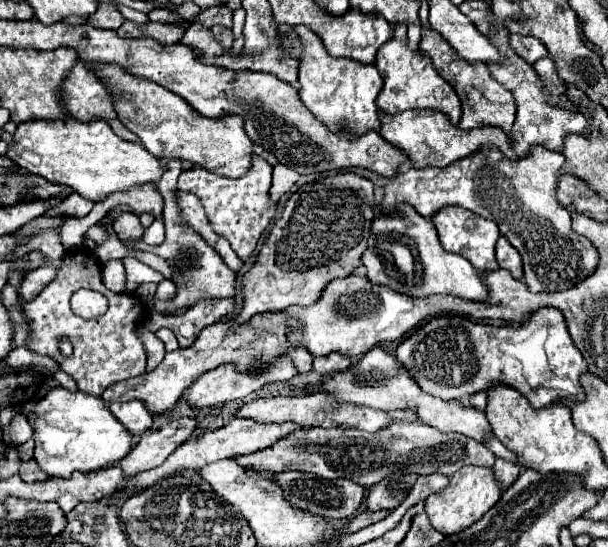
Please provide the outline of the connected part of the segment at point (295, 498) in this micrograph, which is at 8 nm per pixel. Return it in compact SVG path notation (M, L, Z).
M283 471L279 475L275 475L275 481L283 487L285 497L291 505L299 507L299 509L309 509L309 513L313 515L323 515L329 519L343 519L343 517L351 517L363 503L365 497L365 489L359 487L357 483L349 481L349 479L323 479L311 473L301 473L301 471Z

